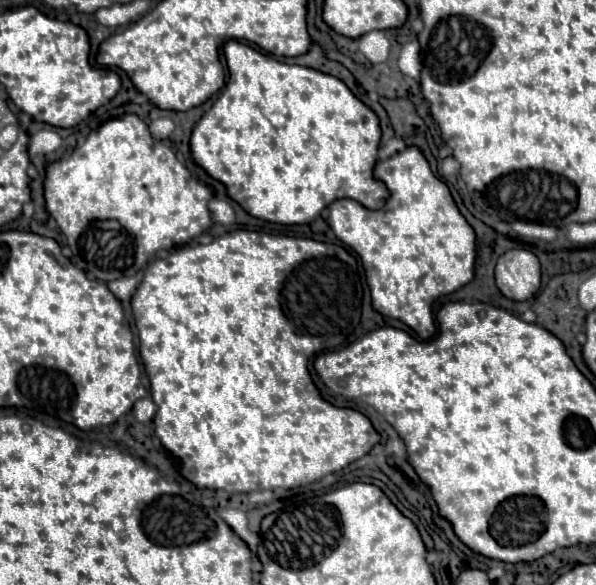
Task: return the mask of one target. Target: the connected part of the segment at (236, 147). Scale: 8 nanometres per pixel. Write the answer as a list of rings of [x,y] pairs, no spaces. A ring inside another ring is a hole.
[[[228,40],[224,44],[224,58],[226,58],[226,66],[228,66],[228,82],[222,88],[218,100],[212,104],[212,108],[194,126],[192,136],[190,136],[190,154],[192,154],[194,162],[208,176],[212,176],[214,180],[218,180],[226,186],[228,198],[238,202],[250,216],[266,220],[266,222],[274,222],[274,224],[308,224],[328,204],[332,204],[334,200],[340,200],[340,198],[352,198],[352,200],[360,202],[362,206],[366,206],[370,210],[380,210],[384,206],[388,192],[386,192],[384,184],[374,180],[374,176],[372,176],[372,170],[374,170],[374,164],[376,164],[376,150],[378,150],[378,142],[380,142],[380,124],[378,124],[376,114],[366,104],[362,104],[348,90],[348,86],[342,80],[306,66],[278,62],[278,60],[270,58],[268,54],[262,54],[262,52],[254,50],[252,46],[239,40]]]

